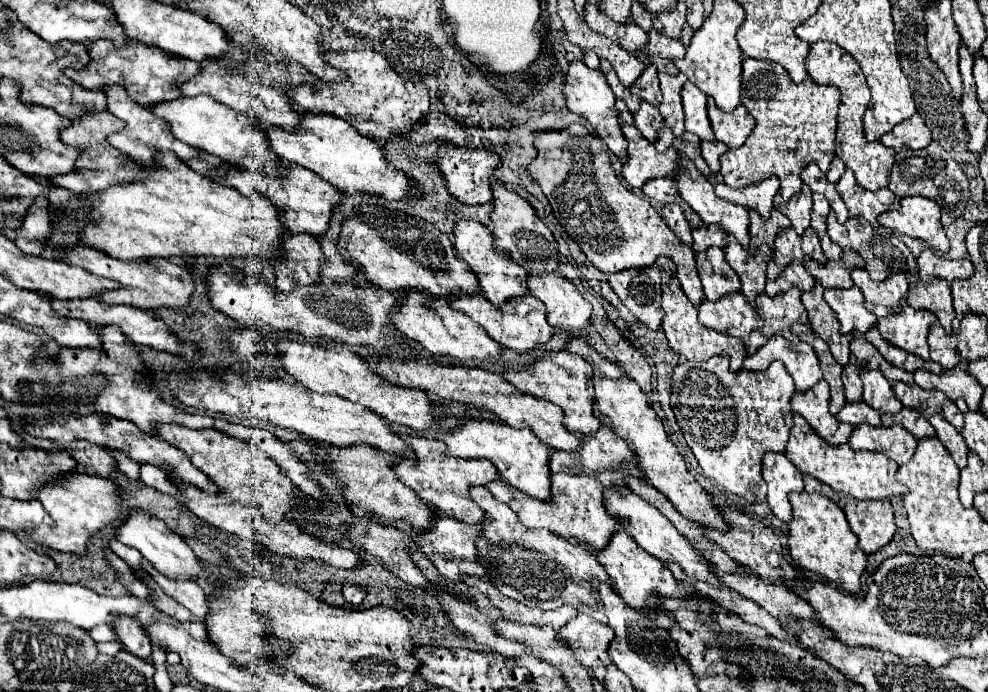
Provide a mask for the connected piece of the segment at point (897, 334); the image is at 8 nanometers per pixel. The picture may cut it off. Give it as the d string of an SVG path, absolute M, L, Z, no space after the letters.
M901 301L901 307L897 313L887 315L877 323L883 339L927 361L929 359L927 333L929 333L929 325L935 319L937 317L931 311L913 309L907 305L907 301Z

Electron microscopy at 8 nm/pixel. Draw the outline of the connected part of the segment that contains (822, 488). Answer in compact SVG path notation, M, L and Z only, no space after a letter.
M803 475L803 481L805 481L805 491L807 493L821 493L829 499L833 499L847 515L847 521L849 521L849 527L851 531L859 537L859 547L869 555L869 553L875 553L879 551L883 545L887 545L895 533L895 515L893 515L893 509L891 509L891 503L889 499L877 499L877 501L861 501L861 499L853 499L851 495L841 495L837 491L833 491L829 485L813 479L811 475Z

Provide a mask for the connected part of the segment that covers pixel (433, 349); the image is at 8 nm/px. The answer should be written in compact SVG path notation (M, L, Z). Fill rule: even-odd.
M409 291L403 299L399 299L399 303L401 311L393 315L395 327L409 339L419 341L421 347L433 355L447 355L457 361L471 361L471 359L483 361L483 359L497 359L503 351L503 347L499 347L497 341L485 335L481 325L473 323L469 315L449 307L449 303L443 299L429 299L419 291Z

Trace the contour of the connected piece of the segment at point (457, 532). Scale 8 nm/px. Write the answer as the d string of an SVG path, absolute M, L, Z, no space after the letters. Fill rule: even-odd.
M435 511L435 525L429 531L421 533L421 537L417 539L417 547L421 549L421 553L425 553L425 557L439 569L439 573L445 579L461 583L463 575L473 575L479 579L487 577L485 569L477 559L477 539L481 539L481 529L477 525L467 525L441 511Z

